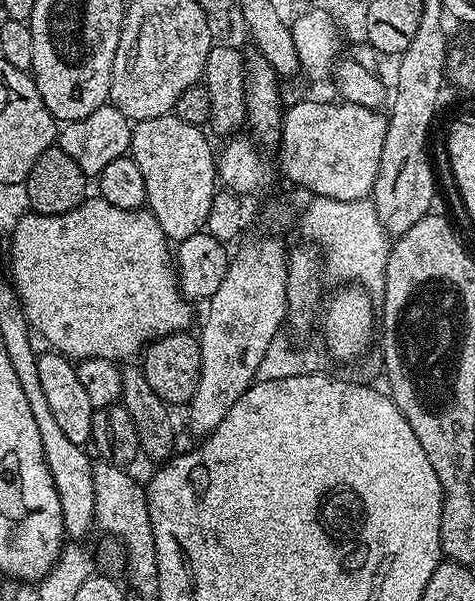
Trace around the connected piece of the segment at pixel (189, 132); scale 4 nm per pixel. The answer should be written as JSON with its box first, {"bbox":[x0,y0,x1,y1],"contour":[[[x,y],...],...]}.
{"bbox":[128,112,216,244],"contour":[[[173,112],[133,123],[130,132],[128,154],[144,175],[146,206],[174,244],[188,240],[188,236],[193,234],[203,233],[216,193],[216,150],[210,147],[209,140],[202,133],[199,127],[184,124],[184,120],[177,118]]]}

